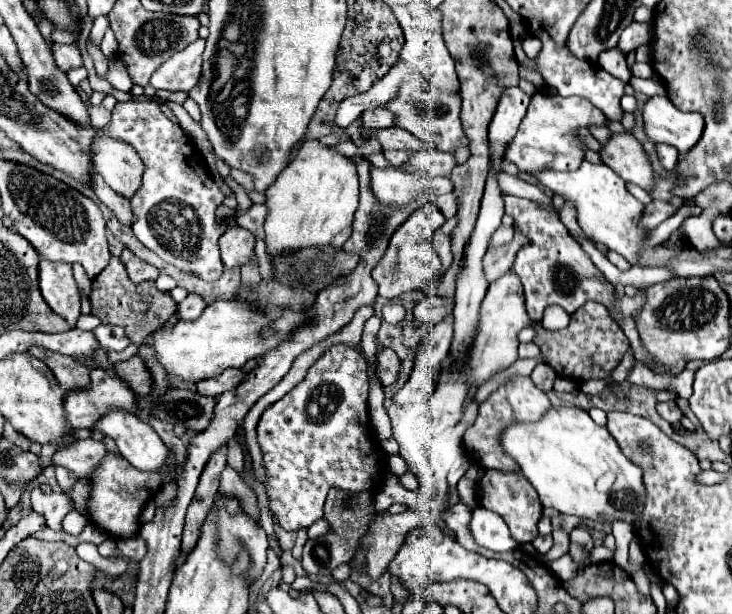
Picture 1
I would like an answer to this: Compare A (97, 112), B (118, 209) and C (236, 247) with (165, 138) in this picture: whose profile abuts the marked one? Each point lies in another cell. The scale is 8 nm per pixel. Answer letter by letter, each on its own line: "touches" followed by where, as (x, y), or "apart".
A: touches (110, 119)
B: touches (131, 212)
C: touches (219, 248)

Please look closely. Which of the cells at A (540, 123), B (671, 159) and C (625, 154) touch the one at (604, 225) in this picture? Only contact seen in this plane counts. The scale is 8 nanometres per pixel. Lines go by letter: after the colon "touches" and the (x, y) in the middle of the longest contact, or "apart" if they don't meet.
A: touches (558, 170)
B: apart
C: touches (614, 172)

